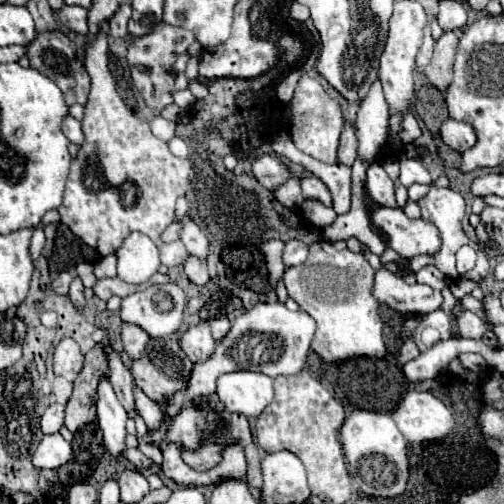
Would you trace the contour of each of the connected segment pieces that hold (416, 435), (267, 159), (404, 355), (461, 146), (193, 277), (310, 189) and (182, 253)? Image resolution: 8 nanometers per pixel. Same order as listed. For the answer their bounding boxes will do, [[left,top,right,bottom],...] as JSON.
[[384,391,454,443],[252,155,296,191],[398,339,420,365],[440,119,476,153],[184,257,210,287],[302,177,332,207],[160,241,190,267]]

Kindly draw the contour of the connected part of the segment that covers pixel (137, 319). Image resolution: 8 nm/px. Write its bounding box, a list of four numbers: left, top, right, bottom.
[120,283,186,339]

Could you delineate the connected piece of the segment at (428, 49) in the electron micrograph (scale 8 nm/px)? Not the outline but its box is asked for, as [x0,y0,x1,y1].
[416,37,434,73]

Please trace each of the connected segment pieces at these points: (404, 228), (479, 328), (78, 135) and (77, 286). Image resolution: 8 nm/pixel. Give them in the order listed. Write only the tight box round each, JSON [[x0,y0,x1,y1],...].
[[370,207,440,259],[458,311,486,339],[64,117,84,145],[68,277,86,309]]

